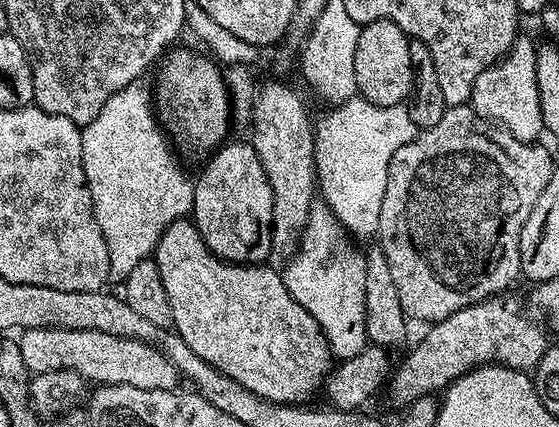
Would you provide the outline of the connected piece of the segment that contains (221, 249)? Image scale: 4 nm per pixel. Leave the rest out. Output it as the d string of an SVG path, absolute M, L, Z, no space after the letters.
M232 141L223 144L196 177L192 220L210 252L222 260L235 265L262 263L274 249L272 187L253 144Z

